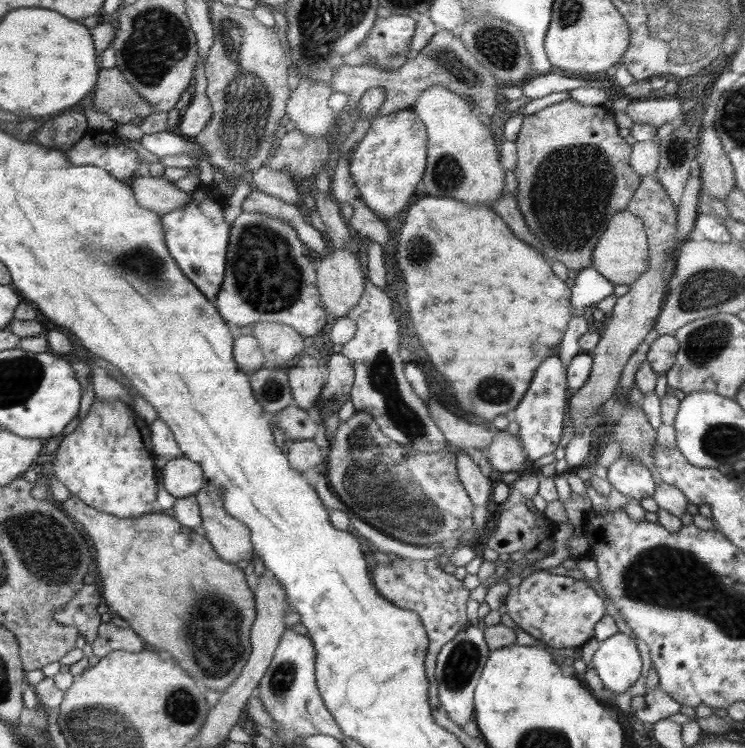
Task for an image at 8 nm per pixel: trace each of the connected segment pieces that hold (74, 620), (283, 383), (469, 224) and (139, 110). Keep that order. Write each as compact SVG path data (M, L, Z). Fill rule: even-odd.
M95 583L82 585L80 591L60 611L54 611L53 618L65 626L76 626L79 633L91 644L101 626L98 606L103 601L102 592Z
M263 366L249 375L253 395L266 413L276 414L294 404L288 375L280 368Z
M422 195L422 198L415 198L406 207L401 216L402 226L398 232L398 246L396 246L396 262L400 268L400 274L406 282L406 300L408 300L408 312L414 324L414 330L418 334L418 340L422 344L422 348L426 350L426 354L430 356L430 362L436 366L436 370L440 370L442 374L446 374L450 378L450 382L454 384L456 392L470 398L472 402L464 402L467 405L468 412L472 412L480 420L485 419L486 424L491 425L495 417L499 415L510 416L512 410L518 406L520 399L528 390L532 377L538 368L538 365L551 354L552 345L559 345L564 337L564 331L568 327L568 321L572 317L570 310L571 290L558 276L553 274L551 270L551 262L543 255L540 256L532 246L528 246L526 242L518 240L510 227L502 221L502 218L492 212L488 206L483 204L467 204L460 200L452 200L452 198L438 198L438 196Z
M118 67L100 70L92 104L96 112L106 114L116 126L132 124L139 127L144 117L154 112L154 107L132 88Z

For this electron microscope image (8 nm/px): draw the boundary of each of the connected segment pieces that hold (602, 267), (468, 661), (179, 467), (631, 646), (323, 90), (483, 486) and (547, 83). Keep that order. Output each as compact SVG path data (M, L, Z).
M626 210L614 214L594 247L592 267L613 285L630 286L648 271L649 266L647 234L642 220Z
M470 624L469 628L458 632L456 637L452 638L443 647L443 650L440 650L435 665L440 703L446 709L448 717L461 727L474 719L474 716L472 716L474 714L474 706L472 706L474 688L476 688L476 682L480 678L480 672L484 668L484 662L486 662L489 652L480 624Z
M184 456L169 459L162 468L162 474L164 487L174 498L195 495L206 482L200 465Z
M616 632L599 644L590 667L602 679L604 688L625 693L641 677L642 660L635 640Z
M301 76L298 87L291 91L286 116L305 136L326 140L336 122L336 112L328 105L331 93L326 84Z
M456 449L456 470L458 478L463 484L466 492L476 508L486 507L490 498L495 482L480 472L480 467L463 450Z
M548 73L531 76L526 82L521 84L522 94L530 100L542 98L554 92L571 91L574 88L588 86L592 80L567 77L557 73Z

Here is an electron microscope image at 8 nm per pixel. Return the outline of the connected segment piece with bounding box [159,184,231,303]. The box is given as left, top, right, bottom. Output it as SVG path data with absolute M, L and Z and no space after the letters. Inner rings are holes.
M201 184L189 193L190 199L185 206L159 216L159 220L164 230L166 246L179 270L197 290L214 303L226 273L226 252L228 252L231 224L224 218L226 205L221 200L214 200L209 190L209 186Z

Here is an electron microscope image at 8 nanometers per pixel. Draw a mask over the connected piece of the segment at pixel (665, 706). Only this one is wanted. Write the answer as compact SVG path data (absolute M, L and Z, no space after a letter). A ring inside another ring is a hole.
M659 686L645 694L646 704L644 708L631 710L636 719L642 721L647 726L653 725L662 719L668 719L672 714L678 714L682 705L676 700L672 700L665 694Z

